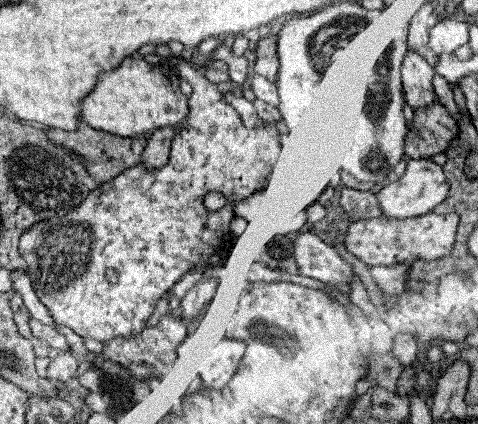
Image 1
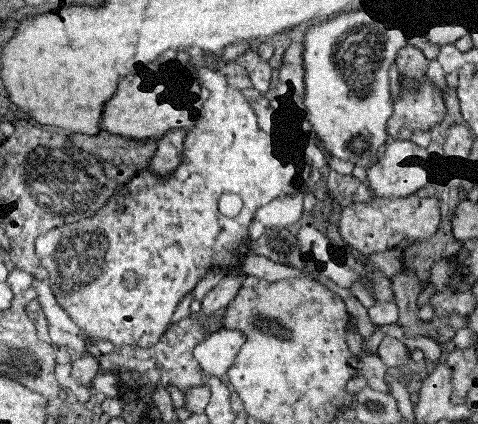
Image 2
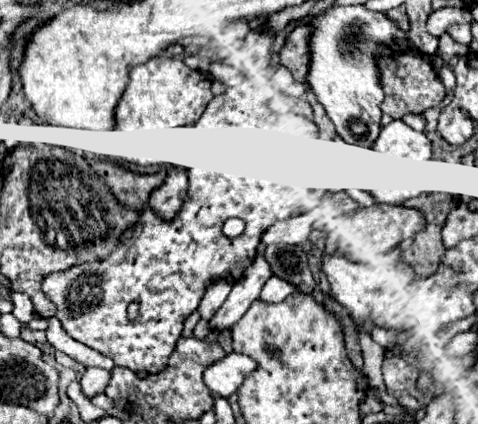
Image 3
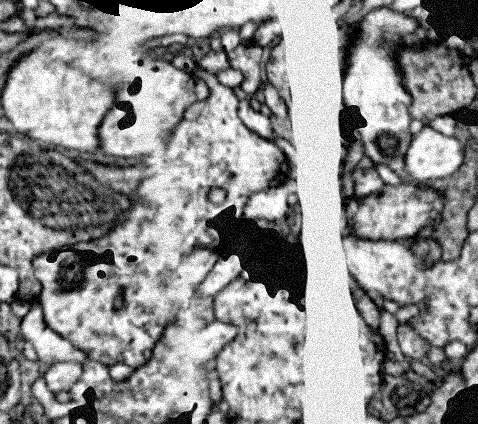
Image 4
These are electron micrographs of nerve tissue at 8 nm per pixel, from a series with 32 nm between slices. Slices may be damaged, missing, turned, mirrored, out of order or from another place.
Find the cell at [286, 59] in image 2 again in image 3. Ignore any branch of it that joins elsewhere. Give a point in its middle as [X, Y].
[294, 56]

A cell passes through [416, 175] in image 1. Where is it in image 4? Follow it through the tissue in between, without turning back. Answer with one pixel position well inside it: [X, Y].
[432, 156]

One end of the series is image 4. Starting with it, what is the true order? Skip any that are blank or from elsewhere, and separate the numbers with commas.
4, 3, 2, 1

